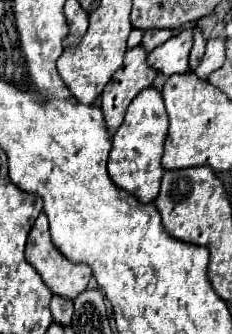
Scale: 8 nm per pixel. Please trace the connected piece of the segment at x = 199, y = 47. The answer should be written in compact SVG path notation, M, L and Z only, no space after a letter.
M195 28L195 44L191 48L191 56L189 56L189 68L195 70L199 66L199 62L203 60L203 52L205 52L205 40L201 36L201 30Z

